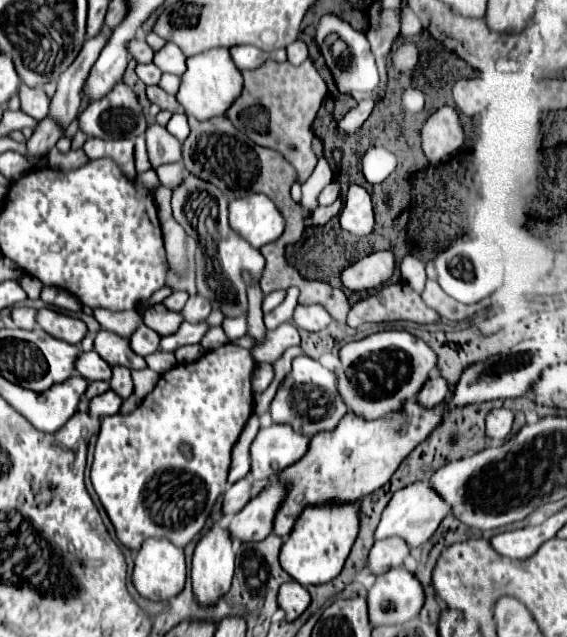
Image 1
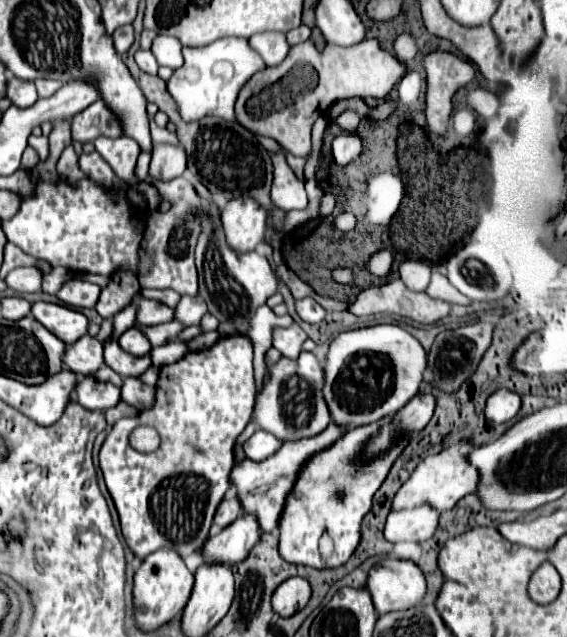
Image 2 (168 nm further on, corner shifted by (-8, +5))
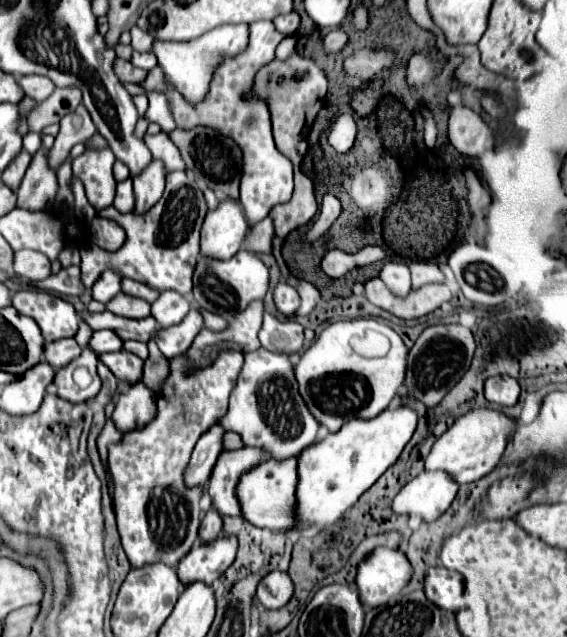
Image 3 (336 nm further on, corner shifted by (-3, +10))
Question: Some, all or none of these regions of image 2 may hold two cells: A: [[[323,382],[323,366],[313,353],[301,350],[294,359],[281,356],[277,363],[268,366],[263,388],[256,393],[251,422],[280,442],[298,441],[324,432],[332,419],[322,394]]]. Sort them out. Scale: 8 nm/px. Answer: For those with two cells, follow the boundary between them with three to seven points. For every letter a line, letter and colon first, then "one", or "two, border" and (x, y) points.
A: one

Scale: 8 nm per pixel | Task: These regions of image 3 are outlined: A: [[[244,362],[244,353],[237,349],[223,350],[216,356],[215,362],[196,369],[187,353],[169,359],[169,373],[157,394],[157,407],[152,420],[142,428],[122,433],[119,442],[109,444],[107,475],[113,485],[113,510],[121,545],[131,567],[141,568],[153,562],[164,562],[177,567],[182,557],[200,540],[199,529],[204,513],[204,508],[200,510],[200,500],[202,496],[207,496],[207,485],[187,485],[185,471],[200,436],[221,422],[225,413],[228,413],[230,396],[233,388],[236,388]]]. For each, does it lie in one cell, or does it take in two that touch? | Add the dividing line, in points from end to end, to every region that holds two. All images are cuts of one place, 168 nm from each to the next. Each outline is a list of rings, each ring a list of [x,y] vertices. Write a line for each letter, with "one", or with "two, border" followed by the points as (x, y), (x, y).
A: one

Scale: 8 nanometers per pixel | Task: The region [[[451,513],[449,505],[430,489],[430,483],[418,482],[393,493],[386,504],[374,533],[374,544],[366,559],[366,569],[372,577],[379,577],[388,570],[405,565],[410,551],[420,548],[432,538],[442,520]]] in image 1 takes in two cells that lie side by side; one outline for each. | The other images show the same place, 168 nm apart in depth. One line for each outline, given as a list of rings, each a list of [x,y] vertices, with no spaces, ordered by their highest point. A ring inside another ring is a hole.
[[[428,481],[410,484],[407,488],[393,493],[393,497],[389,499],[380,516],[374,541],[399,537],[412,551],[427,543],[441,525],[442,520],[450,513],[449,505],[446,505],[446,502],[442,501],[433,489],[430,489]]]
[[[392,537],[374,544],[366,559],[366,569],[372,577],[379,577],[388,570],[405,565],[405,558],[410,558],[410,549],[399,537]]]

